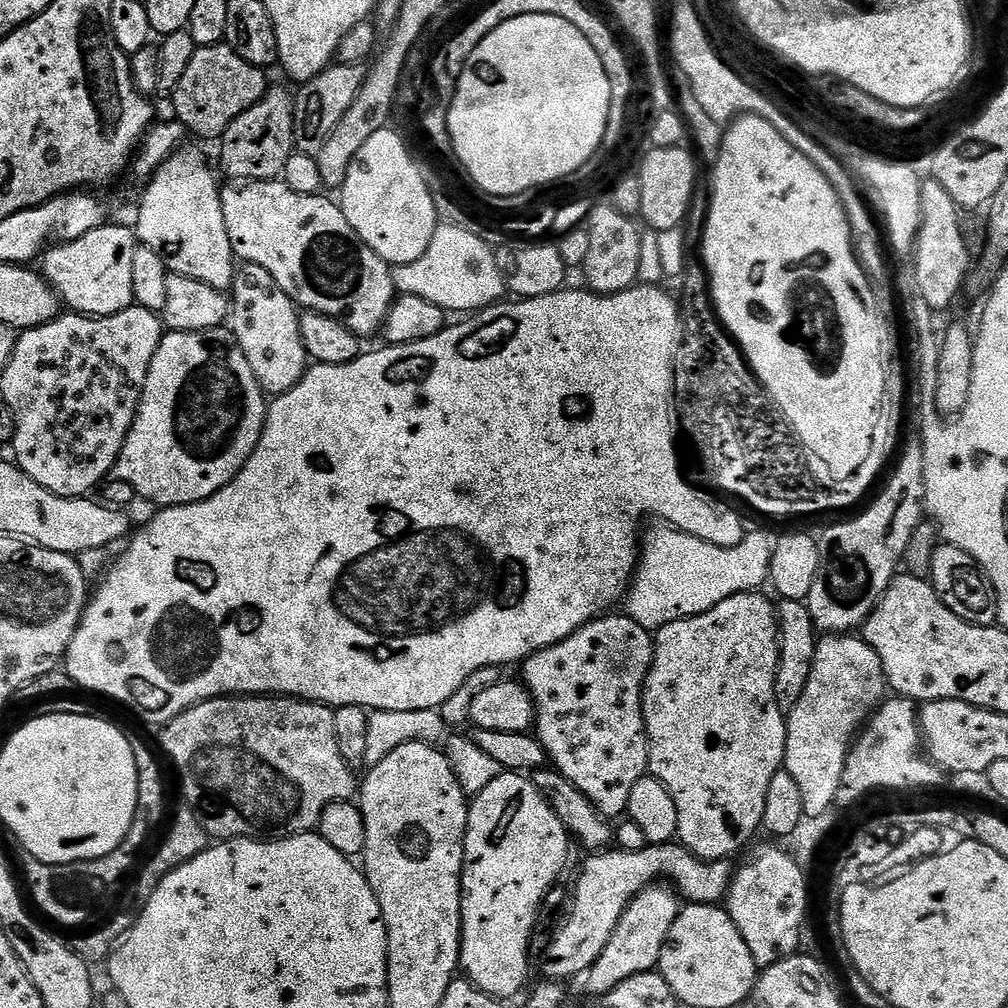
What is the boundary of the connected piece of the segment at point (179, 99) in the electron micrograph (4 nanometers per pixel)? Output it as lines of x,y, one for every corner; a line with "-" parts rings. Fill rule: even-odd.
228,43
197,48
182,82
170,94
175,119
184,125
189,133
204,140
215,141
223,137
224,131
250,106
257,104
269,91
270,83
265,69
256,68
246,62
-
216,136
216,137
215,137

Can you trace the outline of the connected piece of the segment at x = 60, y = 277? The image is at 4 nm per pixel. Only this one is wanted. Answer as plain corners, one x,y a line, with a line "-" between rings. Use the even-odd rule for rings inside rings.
113,222
90,230
82,238
69,244
57,243
42,257
42,275
57,296
73,313
99,318
113,316
133,307
134,254
138,247
136,233
131,227
119,228

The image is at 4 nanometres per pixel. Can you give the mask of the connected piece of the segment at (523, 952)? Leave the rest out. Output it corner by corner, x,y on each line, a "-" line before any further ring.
507,770
501,771
498,778
494,778
494,782
490,782
490,786
486,786
486,790
482,790
475,796
471,801
470,807
468,809
468,829
466,830
466,838
464,839
464,873
460,879
460,968
462,969
463,975
467,979
471,980
476,987
480,988
488,996
495,996
497,998
505,998
504,996
516,996
520,991
523,993
525,991
524,983
528,980
528,939
532,936
532,927
536,924
536,911
540,908
540,903
544,900
544,895
552,888
552,883
559,878
560,874
565,871
564,863
566,862
567,848
570,843
570,837
568,831
562,826
562,822
558,818
558,814
554,814
554,810
546,802
544,795
538,791
535,786
533,786
531,779
527,775
521,774
519,772
509,772

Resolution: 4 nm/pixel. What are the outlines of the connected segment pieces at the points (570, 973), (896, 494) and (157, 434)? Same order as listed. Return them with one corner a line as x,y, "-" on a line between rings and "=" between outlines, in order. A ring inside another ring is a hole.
679,842
649,844
647,848
633,852
600,850
589,855
575,873
572,909
569,910
564,925
557,930
556,937
548,944
543,975
549,980
568,982
583,974
600,957
606,942
610,942
612,931
618,926
632,899
642,889
657,882
672,879
671,887
685,901
694,904
716,904
723,901
734,875
733,865
728,864
727,859
700,860
=
916,435
907,442
888,484
869,510
853,521
836,524
819,535
819,569
806,599
817,633
852,634
863,625
895,580
906,546
925,512
925,452
923,439
=
165,331
163,340
160,341
158,350
150,362
148,377
140,395
140,405
132,423
130,434
120,451
114,467
109,472
111,483
129,484
134,486
137,497
141,501
149,500
152,504
160,504
161,509
177,508
183,504
197,504
210,498
218,490
225,488
230,481
242,470
242,466
250,458
250,454
258,446
260,436
264,432
264,417
266,415
266,394
260,389
260,384
254,378
254,370
250,370
250,362
242,354
242,350
235,346
223,348
220,344
207,344
205,337
198,332

